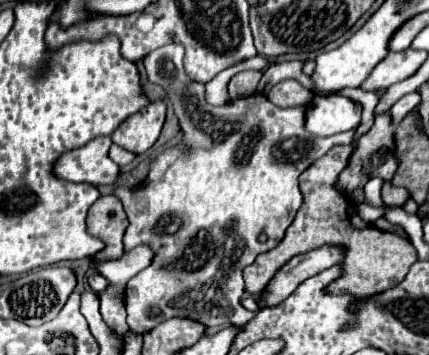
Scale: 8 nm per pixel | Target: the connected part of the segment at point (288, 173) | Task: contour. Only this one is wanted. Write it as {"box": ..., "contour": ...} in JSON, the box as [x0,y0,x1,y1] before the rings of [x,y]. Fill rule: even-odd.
{"box":[113,49,353,333],"contour":[[[161,49],[145,57],[147,79],[153,83],[163,83],[167,97],[173,101],[175,115],[183,127],[183,139],[157,155],[151,165],[145,181],[133,187],[127,193],[119,193],[119,187],[113,189],[113,195],[125,207],[129,217],[129,227],[125,231],[125,249],[147,243],[151,245],[155,257],[153,263],[139,271],[127,283],[125,307],[127,323],[133,333],[147,333],[165,319],[171,317],[189,317],[199,319],[207,327],[227,327],[227,325],[245,325],[243,305],[239,305],[245,285],[241,271],[251,265],[259,253],[265,253],[277,247],[295,219],[303,197],[299,191],[299,175],[323,157],[335,145],[349,145],[353,133],[341,133],[339,137],[313,137],[305,131],[305,105],[281,109],[273,105],[263,93],[241,97],[229,101],[221,107],[207,105],[199,97],[185,97],[185,77],[183,61],[163,61]]]}

